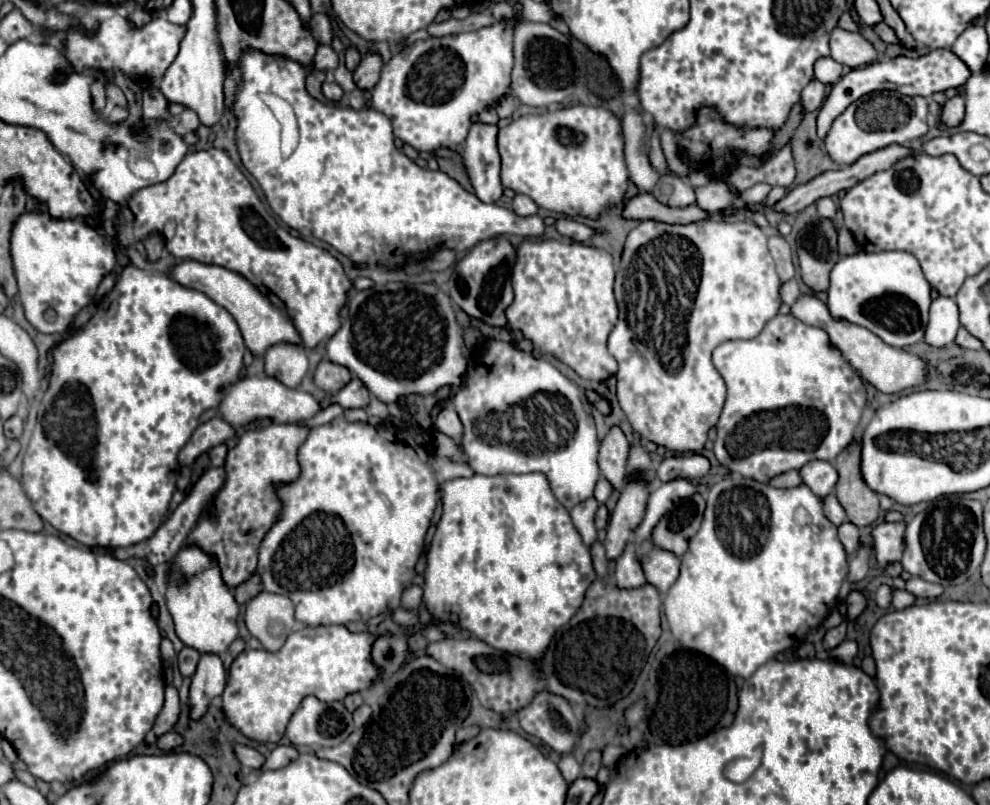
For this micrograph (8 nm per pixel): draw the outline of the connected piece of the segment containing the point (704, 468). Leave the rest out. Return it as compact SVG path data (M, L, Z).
M684 453L678 457L668 457L658 467L660 481L672 481L678 477L684 479L700 479L710 471L710 461L698 453Z

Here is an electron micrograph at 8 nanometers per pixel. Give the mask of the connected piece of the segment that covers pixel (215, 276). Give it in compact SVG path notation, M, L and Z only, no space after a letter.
M182 261L180 265L176 265L170 273L180 285L190 287L190 289L198 289L202 293L206 293L212 301L216 301L218 305L222 305L224 309L228 309L232 313L232 317L236 319L244 343L248 347L248 351L258 357L264 355L272 345L276 343L290 343L290 345L302 345L302 339L292 323L292 319L280 311L278 307L274 307L250 281L246 281L242 275L218 267L218 265L204 265L204 263L196 263L196 261Z

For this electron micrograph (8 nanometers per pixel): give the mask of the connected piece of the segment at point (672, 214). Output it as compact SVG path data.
M638 193L634 199L630 199L624 207L624 217L628 219L656 219L664 223L692 223L708 219L712 213L700 209L696 203L688 205L684 209L672 209L658 203L650 193Z

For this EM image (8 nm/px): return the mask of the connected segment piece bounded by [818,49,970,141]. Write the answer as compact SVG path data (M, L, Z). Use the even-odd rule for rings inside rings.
M934 49L928 55L910 59L910 57L896 57L896 59L884 59L878 63L872 63L868 67L860 67L860 69L852 69L850 73L846 73L830 91L828 99L824 101L820 113L818 113L818 139L824 141L824 135L828 133L828 127L832 125L832 121L856 99L860 99L866 93L872 91L882 91L882 89L890 89L890 91L900 91L902 95L922 95L928 97L936 91L946 91L950 87L960 87L966 83L966 79L970 77L968 67L948 49Z

